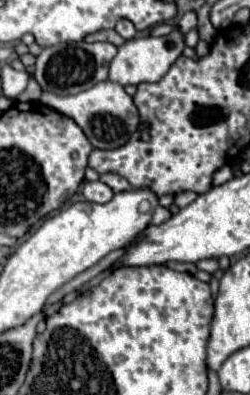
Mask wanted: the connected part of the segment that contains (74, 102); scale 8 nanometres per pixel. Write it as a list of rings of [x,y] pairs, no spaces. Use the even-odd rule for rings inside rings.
[[[101,81],[99,85],[93,85],[83,93],[67,97],[59,97],[57,93],[41,93],[39,101],[55,109],[57,113],[71,117],[83,129],[95,149],[117,149],[125,145],[129,141],[129,135],[139,127],[139,115],[133,105],[133,99],[119,83],[113,81]]]

